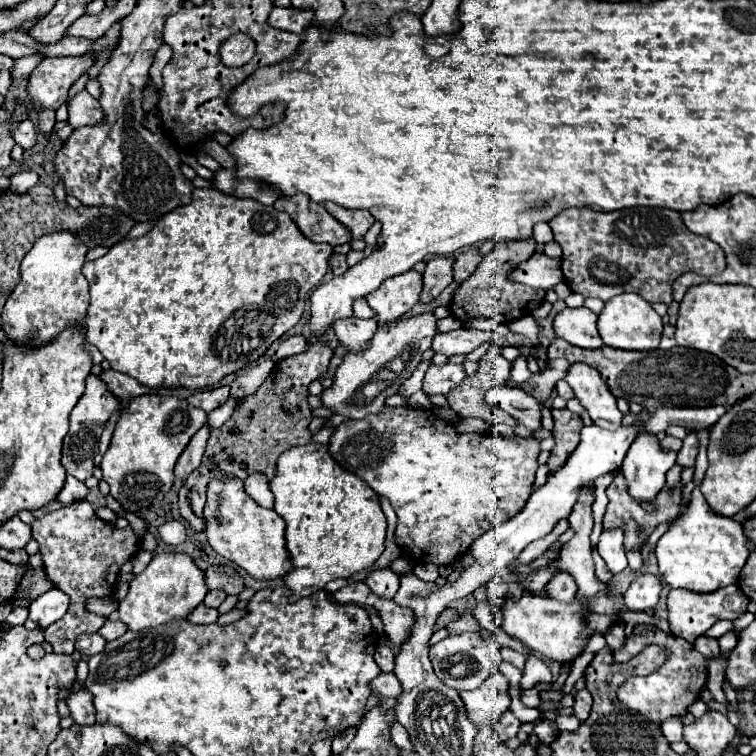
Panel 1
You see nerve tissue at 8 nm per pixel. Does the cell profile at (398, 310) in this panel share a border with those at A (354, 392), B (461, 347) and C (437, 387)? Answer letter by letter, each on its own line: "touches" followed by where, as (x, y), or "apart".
A: touches (391, 320)
B: apart
C: apart

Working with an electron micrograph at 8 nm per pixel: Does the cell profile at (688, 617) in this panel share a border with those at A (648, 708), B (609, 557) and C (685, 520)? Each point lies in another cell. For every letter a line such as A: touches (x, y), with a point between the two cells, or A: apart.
A: touches (683, 639)
B: apart
C: touches (702, 592)

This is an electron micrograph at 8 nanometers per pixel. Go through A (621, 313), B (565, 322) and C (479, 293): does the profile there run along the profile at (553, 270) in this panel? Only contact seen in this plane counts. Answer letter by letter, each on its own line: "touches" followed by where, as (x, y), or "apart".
A: apart
B: apart
C: touches (519, 282)

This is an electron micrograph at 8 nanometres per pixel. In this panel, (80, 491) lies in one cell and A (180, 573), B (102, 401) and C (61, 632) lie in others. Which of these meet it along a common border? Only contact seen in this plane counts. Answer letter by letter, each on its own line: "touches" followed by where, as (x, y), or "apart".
A: apart
B: touches (76, 477)
C: touches (74, 501)

